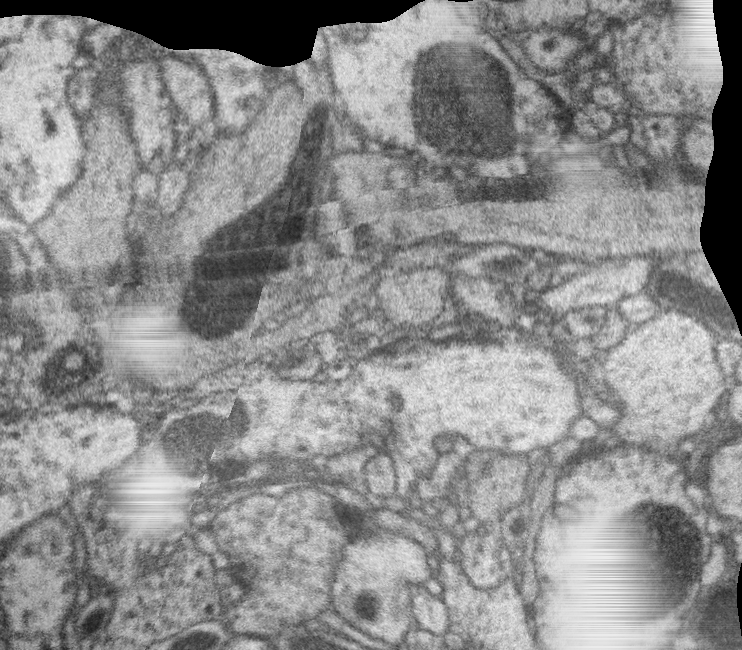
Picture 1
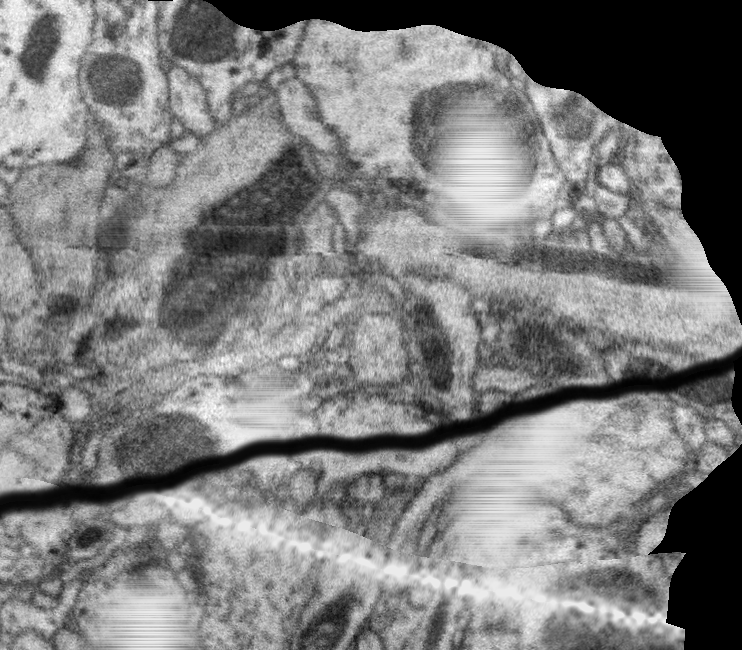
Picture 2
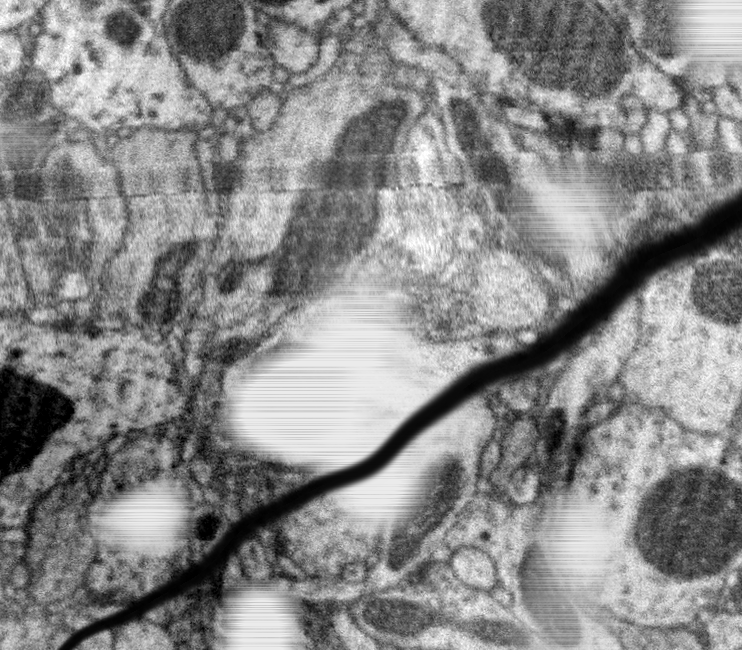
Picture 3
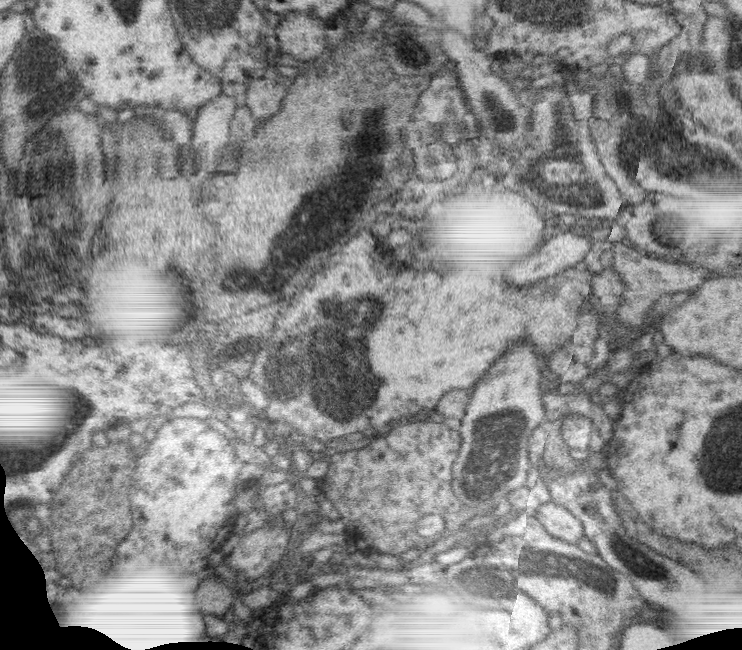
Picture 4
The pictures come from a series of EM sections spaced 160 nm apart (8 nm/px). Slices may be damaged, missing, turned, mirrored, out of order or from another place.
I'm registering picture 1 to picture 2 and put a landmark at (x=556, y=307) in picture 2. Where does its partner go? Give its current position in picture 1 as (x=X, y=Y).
(x=580, y=228)

